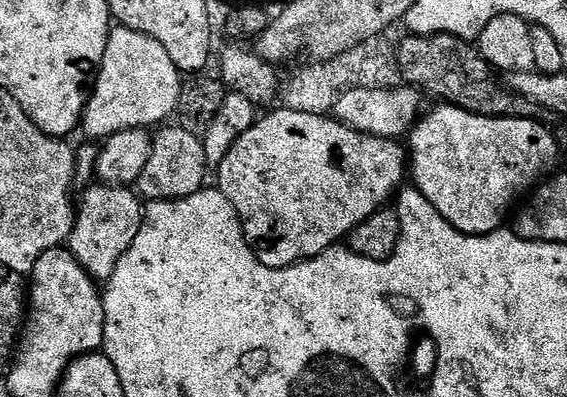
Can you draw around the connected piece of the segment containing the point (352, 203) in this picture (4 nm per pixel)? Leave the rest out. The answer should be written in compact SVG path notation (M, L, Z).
M280 108L274 114L267 115L266 118L265 115L258 117L253 126L247 128L247 132L243 132L243 136L237 138L235 144L227 152L227 156L223 156L221 163L216 166L215 174L217 174L216 189L221 190L223 196L227 196L227 200L231 200L241 221L245 238L249 241L249 247L255 252L257 259L265 266L270 266L272 270L282 270L288 266L294 266L297 262L304 262L306 258L319 256L325 250L330 250L342 240L348 239L350 232L359 224L363 224L363 220L370 218L376 210L382 209L388 203L385 201L389 197L390 201L402 189L401 181L404 178L406 181L407 150L400 141L391 138L376 138L370 134L352 130L332 116L312 115Z

